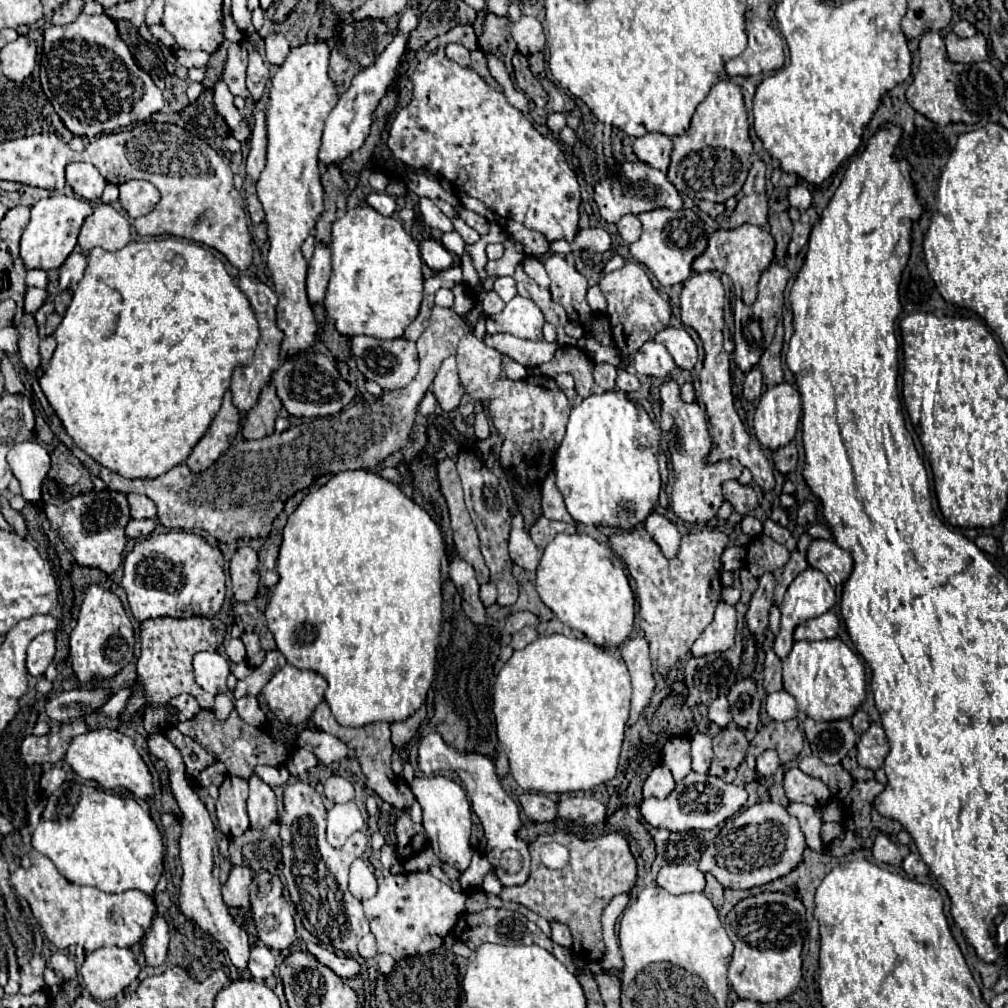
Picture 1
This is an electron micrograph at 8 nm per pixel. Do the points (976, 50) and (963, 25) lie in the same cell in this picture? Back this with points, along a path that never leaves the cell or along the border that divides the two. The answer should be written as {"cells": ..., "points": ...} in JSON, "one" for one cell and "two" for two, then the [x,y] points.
{"cells":"two","points":[[949,30],[956,34],[958,38],[963,39],[971,38],[972,36],[975,36],[977,32]]}

